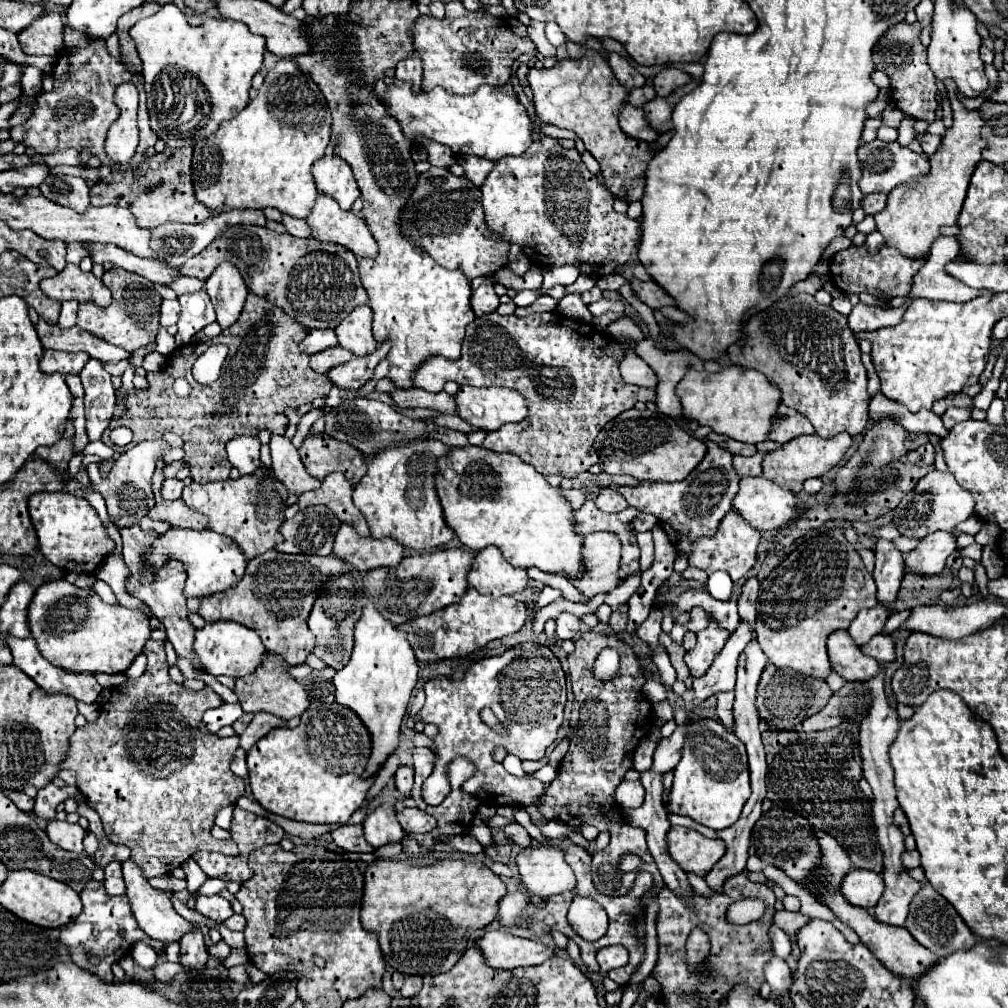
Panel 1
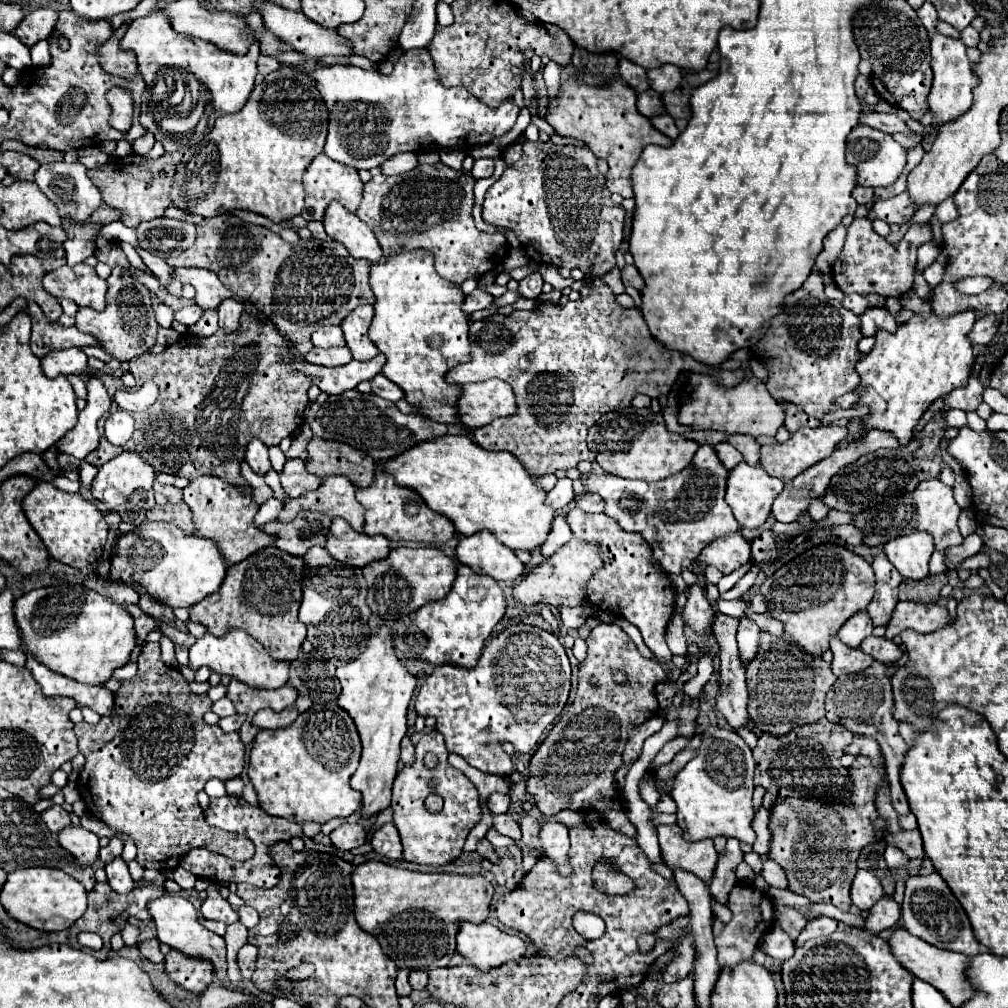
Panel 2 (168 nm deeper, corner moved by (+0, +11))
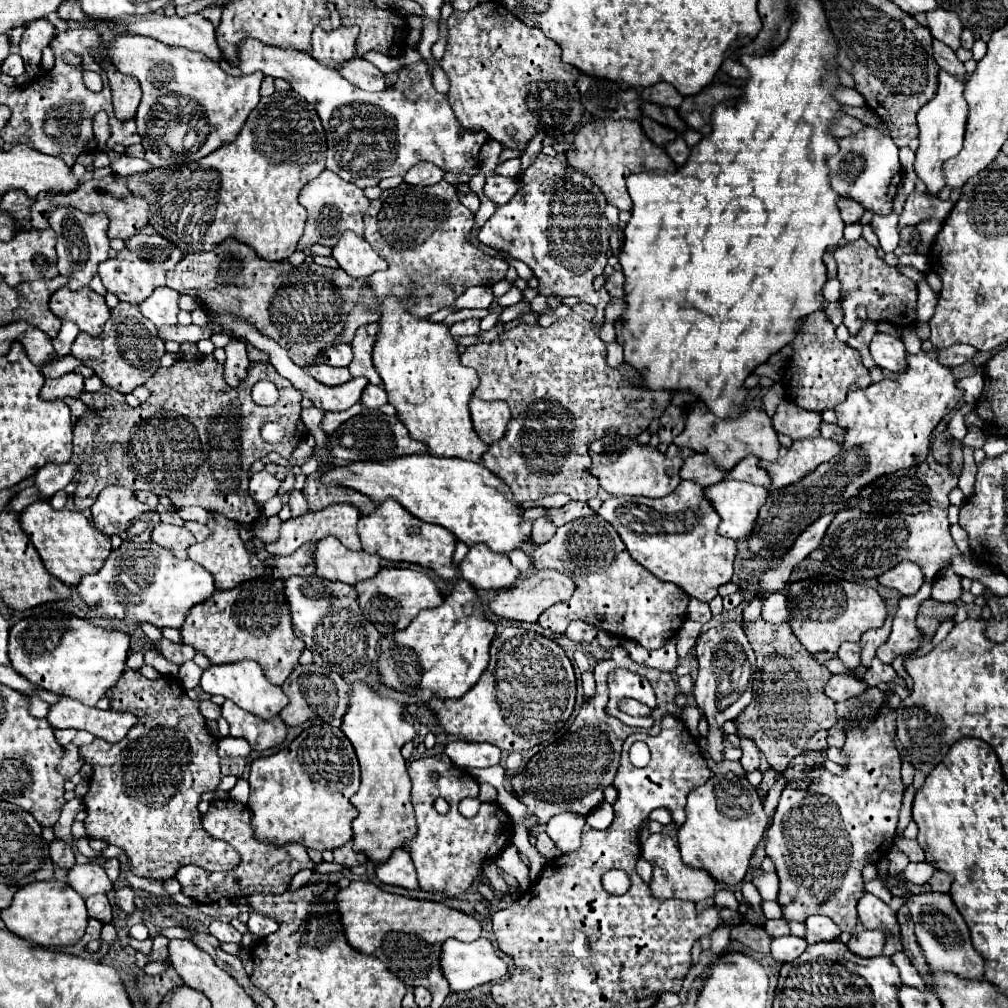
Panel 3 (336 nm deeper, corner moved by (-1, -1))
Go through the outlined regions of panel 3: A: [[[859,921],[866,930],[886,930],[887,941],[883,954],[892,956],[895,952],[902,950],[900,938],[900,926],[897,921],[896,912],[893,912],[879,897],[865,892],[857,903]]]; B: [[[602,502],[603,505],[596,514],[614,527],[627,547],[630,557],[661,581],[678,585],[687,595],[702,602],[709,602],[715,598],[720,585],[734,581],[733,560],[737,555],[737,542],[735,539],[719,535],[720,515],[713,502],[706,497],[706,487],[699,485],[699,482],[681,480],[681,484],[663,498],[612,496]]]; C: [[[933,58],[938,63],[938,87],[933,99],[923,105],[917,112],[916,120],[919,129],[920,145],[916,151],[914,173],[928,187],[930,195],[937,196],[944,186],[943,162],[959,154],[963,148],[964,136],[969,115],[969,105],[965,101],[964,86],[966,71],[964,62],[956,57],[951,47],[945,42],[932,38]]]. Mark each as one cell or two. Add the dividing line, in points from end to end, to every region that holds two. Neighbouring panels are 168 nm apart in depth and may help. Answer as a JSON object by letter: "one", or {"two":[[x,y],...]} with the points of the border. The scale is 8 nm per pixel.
{"A":"one","B":"one","C":{"two":[[940,69],[946,69],[964,79]]}}

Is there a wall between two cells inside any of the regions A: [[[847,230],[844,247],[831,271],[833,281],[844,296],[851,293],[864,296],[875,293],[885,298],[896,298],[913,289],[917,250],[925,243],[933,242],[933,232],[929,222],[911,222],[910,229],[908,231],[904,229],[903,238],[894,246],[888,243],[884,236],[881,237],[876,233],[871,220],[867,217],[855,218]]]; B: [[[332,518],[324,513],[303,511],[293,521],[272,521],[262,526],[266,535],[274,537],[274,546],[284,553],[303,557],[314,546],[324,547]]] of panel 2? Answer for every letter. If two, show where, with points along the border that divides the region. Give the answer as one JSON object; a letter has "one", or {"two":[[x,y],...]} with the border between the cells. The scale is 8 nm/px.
{"A":"one","B":"one"}

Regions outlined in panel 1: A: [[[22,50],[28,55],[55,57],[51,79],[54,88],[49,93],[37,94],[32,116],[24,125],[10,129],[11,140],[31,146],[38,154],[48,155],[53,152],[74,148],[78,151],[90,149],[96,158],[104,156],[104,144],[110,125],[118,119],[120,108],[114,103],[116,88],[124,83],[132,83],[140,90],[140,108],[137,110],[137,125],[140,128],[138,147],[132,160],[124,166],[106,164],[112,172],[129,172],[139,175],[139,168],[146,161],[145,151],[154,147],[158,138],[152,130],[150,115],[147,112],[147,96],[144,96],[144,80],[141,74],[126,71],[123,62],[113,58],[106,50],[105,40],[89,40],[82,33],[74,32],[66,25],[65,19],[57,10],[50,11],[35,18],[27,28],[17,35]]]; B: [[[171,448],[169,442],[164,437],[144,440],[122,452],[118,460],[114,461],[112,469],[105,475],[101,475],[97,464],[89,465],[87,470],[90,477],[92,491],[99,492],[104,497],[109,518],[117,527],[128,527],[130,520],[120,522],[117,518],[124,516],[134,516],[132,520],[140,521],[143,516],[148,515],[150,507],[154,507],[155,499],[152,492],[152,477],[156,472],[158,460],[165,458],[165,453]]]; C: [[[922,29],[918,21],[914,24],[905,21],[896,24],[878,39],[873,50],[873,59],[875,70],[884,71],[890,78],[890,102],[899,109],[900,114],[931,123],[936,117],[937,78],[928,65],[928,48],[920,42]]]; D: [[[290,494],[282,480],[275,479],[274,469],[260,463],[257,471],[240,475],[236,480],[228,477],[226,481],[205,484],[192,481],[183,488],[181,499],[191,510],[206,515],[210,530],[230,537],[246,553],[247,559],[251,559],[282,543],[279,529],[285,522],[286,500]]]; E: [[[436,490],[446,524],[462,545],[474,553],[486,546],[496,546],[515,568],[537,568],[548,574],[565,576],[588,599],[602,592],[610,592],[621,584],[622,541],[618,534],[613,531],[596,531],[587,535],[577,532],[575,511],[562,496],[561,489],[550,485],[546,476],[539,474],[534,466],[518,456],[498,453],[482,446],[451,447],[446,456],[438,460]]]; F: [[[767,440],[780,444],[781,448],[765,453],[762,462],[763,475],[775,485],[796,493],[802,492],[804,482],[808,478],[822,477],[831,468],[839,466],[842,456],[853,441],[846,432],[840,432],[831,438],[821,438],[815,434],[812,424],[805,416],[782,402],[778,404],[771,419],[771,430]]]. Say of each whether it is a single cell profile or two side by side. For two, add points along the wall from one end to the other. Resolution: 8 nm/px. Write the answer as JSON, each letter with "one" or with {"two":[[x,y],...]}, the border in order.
{"A":{"two":[[65,24],[62,30],[62,48],[56,58]]},"B":"one","C":"one","D":"one","E":{"two":[[585,535],[582,538],[581,549],[584,571],[581,575],[568,578]]},"F":{"two":[[814,433],[796,435],[781,445]]}}

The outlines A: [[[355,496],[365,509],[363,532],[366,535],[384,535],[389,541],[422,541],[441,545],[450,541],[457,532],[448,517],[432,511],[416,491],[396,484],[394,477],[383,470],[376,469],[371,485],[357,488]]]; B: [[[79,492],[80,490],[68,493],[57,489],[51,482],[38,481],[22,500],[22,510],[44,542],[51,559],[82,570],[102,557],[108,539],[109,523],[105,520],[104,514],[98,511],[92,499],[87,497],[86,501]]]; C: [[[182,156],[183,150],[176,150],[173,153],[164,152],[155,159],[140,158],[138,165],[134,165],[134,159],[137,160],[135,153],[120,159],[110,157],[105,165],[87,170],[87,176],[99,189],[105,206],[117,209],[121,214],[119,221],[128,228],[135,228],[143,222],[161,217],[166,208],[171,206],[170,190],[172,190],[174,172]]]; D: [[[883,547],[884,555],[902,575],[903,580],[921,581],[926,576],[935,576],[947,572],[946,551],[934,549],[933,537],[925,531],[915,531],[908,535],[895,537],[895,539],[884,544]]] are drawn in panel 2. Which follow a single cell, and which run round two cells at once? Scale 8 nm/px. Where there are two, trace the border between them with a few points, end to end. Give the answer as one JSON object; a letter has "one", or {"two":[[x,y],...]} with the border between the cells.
{"A":"one","B":"one","C":"one","D":{"two":[[935,550],[931,553],[927,562],[927,572],[929,575]]}}

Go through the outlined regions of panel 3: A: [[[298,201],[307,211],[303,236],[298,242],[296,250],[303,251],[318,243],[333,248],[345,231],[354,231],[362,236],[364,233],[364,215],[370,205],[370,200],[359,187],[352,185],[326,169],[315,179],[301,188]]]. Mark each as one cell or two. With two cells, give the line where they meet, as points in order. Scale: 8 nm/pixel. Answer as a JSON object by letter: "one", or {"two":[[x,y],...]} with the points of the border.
{"A":"one"}

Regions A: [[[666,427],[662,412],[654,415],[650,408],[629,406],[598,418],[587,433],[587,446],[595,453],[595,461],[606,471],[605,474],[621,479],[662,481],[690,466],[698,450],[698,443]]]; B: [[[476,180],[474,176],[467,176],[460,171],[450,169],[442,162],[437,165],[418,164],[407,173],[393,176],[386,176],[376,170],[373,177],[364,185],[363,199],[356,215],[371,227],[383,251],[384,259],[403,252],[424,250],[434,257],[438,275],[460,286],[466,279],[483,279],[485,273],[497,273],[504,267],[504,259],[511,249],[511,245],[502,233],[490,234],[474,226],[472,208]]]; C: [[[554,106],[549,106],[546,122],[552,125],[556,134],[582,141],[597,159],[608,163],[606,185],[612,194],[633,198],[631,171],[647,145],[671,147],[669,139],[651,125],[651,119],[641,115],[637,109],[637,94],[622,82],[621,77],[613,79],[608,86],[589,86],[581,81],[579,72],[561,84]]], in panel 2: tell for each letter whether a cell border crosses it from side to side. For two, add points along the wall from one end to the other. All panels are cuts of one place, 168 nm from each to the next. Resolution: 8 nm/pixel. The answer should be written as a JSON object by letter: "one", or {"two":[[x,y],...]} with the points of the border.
{"A":"one","B":"one","C":"one"}

